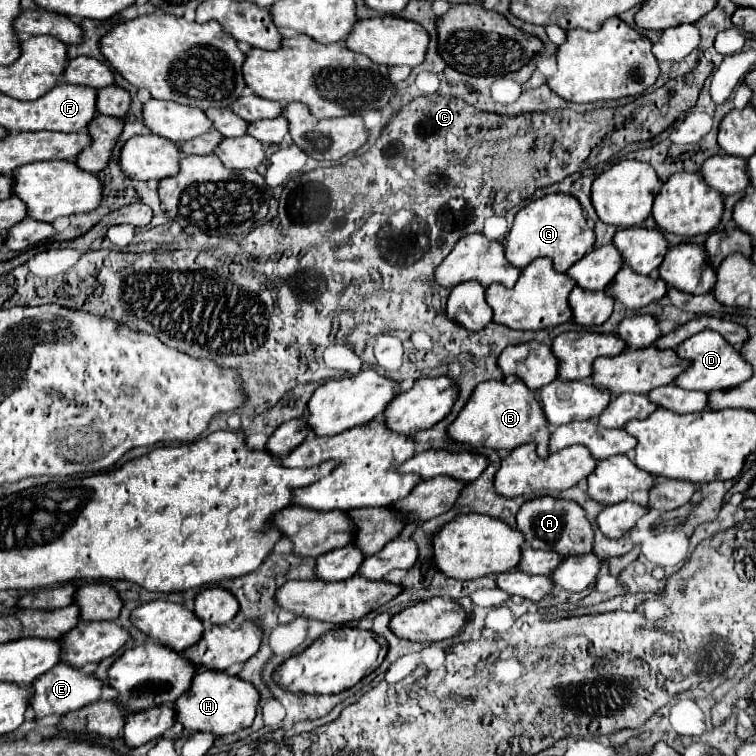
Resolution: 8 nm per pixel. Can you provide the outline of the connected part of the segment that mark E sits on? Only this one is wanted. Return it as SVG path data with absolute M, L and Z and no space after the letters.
M57 663L53 669L43 673L35 683L33 683L33 697L31 697L31 709L35 711L35 717L45 717L45 715L65 715L69 711L77 711L93 701L99 699L101 695L101 681L95 679L93 675L87 675L79 669L73 669L65 663Z

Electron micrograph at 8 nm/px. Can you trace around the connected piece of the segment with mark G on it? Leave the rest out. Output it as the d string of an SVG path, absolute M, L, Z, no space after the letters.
M557 193L531 201L515 215L505 245L505 257L517 269L527 267L537 257L549 257L553 261L553 269L563 273L573 263L577 263L589 249L593 249L593 243L595 243L595 233L593 229L587 227L579 201L571 195Z

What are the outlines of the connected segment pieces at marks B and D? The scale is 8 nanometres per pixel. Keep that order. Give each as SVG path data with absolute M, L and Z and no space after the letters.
M519 379L513 385L505 385L503 381L483 381L475 387L467 405L459 411L457 419L447 427L449 437L459 445L469 445L473 449L505 449L511 451L525 443L537 445L537 455L541 459L549 457L547 441L549 441L549 425L541 419L541 407L537 407L537 399L533 399L533 391L529 391Z
M701 331L689 339L685 339L675 353L681 359L689 359L691 365L673 381L681 389L693 389L693 391L717 391L717 389L731 389L743 381L747 381L753 375L753 367L749 367L741 357L739 351L729 345L719 333L713 331Z

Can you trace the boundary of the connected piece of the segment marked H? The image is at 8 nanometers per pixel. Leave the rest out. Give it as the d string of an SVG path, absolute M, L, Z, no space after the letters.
M199 671L191 681L189 691L185 691L181 699L173 703L175 721L181 723L185 731L203 731L223 737L237 733L253 723L257 701L259 693L251 683L219 671Z

